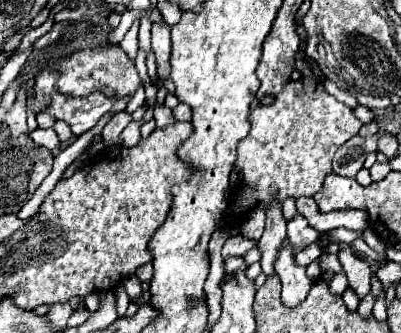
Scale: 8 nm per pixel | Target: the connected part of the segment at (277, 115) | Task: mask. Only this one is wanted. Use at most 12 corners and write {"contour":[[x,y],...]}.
{"contour":[[316,78],[250,112],[234,214],[314,196],[362,128]]}

